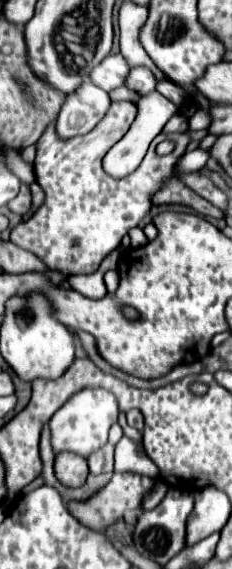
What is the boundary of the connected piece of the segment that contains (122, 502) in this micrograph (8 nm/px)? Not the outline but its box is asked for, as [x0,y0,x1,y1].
[68,472,154,530]

